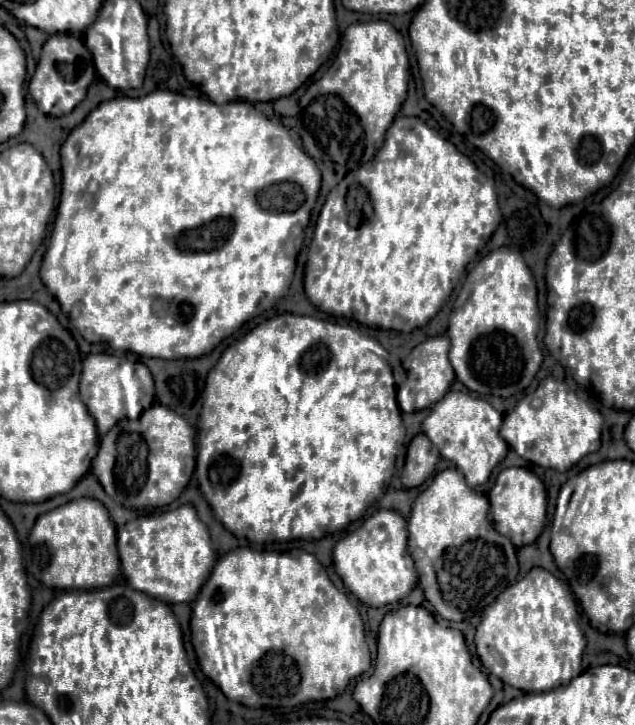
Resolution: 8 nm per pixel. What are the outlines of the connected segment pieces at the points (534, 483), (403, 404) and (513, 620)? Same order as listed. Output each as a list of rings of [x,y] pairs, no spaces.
[[[524,467],[502,469],[490,491],[490,521],[496,531],[506,535],[516,547],[530,545],[538,539],[546,523],[546,489],[544,483]]]
[[[440,335],[416,345],[410,351],[410,355],[404,359],[402,365],[406,370],[407,379],[405,383],[398,385],[397,389],[397,402],[402,412],[412,413],[428,409],[434,403],[438,403],[442,395],[446,395],[446,391],[450,389],[450,383],[454,381],[454,369],[448,361],[448,349],[450,349],[450,339]]]
[[[542,567],[510,585],[486,607],[476,629],[482,665],[504,683],[522,691],[550,691],[582,673],[586,639],[578,627],[578,607],[569,586]]]

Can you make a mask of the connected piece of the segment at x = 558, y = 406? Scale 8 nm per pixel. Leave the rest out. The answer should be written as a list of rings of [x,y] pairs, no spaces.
[[[546,377],[544,381],[540,381],[534,393],[526,395],[516,405],[516,409],[504,417],[500,435],[522,459],[546,469],[568,471],[584,455],[600,449],[600,431],[602,431],[600,411],[590,407],[562,381]]]

